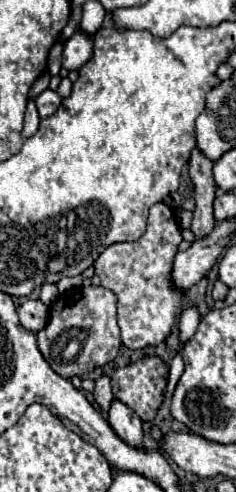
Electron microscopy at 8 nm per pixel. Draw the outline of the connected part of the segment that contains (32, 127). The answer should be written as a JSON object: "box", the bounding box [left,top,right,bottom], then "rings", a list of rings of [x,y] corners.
{"box":[22,100,40,138],"rings":[[[28,100],[26,122],[24,122],[24,130],[22,130],[22,136],[24,136],[24,138],[30,138],[30,136],[32,136],[32,134],[38,130],[38,124],[40,124],[40,116],[38,116],[36,104],[34,104],[34,100]]]}

